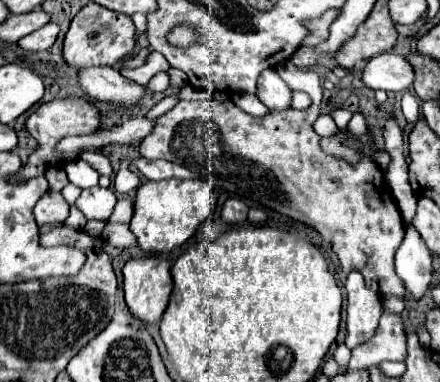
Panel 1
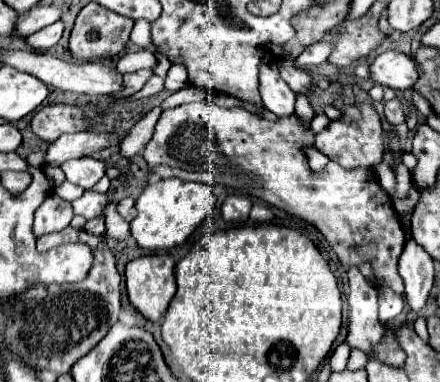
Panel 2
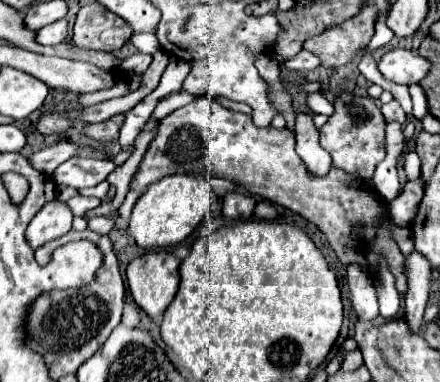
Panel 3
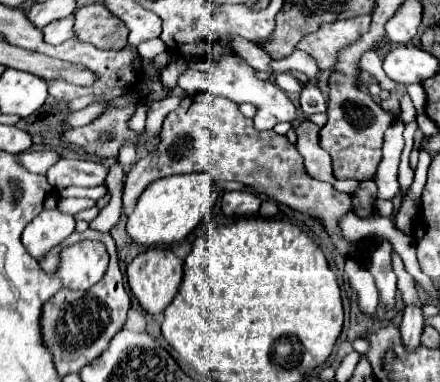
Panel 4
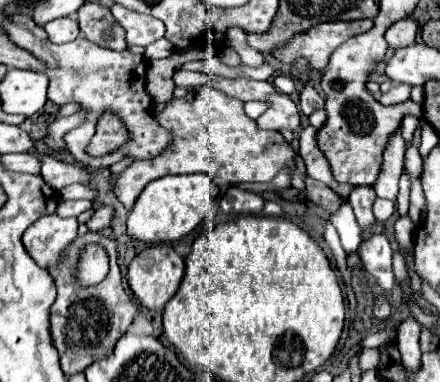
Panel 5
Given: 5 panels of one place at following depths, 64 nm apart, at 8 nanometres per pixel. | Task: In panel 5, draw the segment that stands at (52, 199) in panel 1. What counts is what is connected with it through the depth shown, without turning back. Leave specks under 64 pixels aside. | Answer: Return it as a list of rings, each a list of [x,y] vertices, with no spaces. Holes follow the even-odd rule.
[[[58,214],[42,216],[36,224],[32,224],[24,236],[24,248],[34,258],[34,262],[50,270],[58,266],[64,258],[66,248],[74,242],[78,230],[76,218],[60,218]]]

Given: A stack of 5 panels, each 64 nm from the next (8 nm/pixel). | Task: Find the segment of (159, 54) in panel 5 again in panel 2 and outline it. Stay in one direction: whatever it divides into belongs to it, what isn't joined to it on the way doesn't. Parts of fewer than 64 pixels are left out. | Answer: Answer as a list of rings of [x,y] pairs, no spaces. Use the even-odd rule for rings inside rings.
[[[138,20],[134,24],[134,30],[132,30],[132,36],[130,40],[140,46],[140,48],[148,48],[152,44],[152,36],[150,36],[150,24],[146,20]]]

